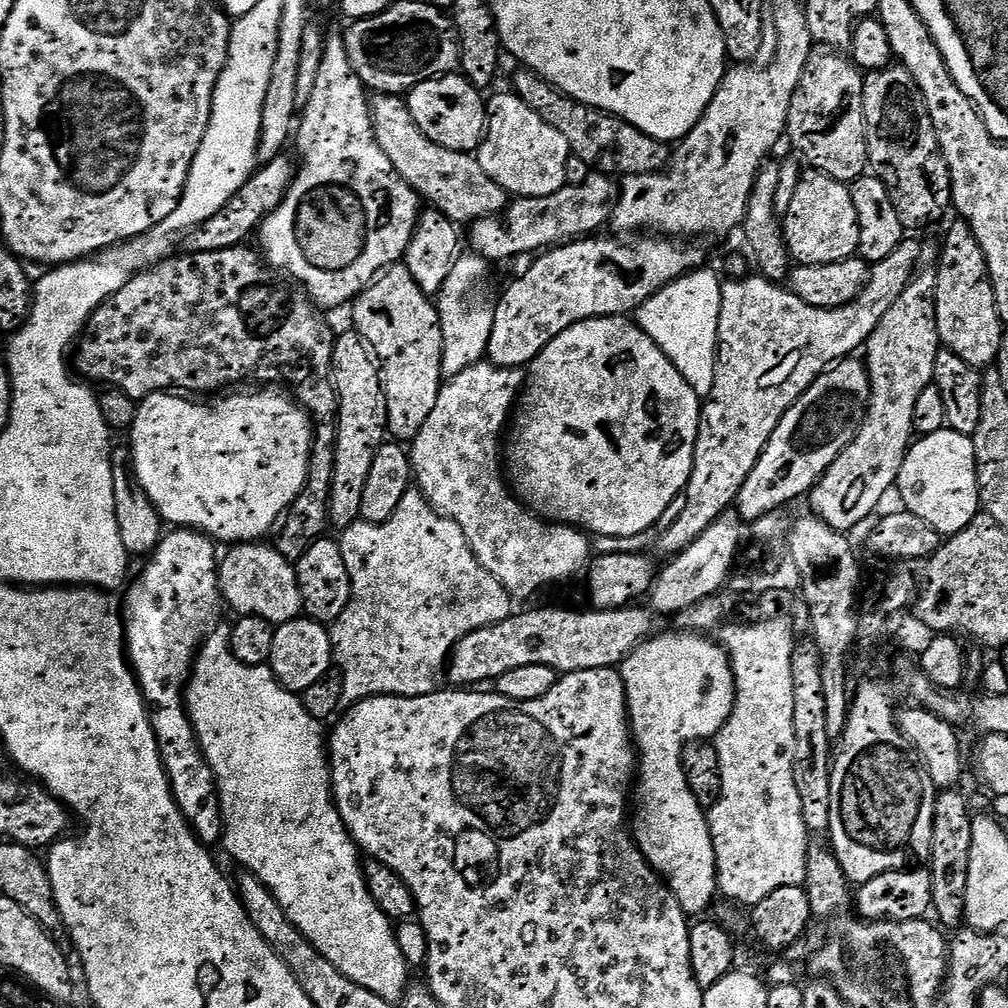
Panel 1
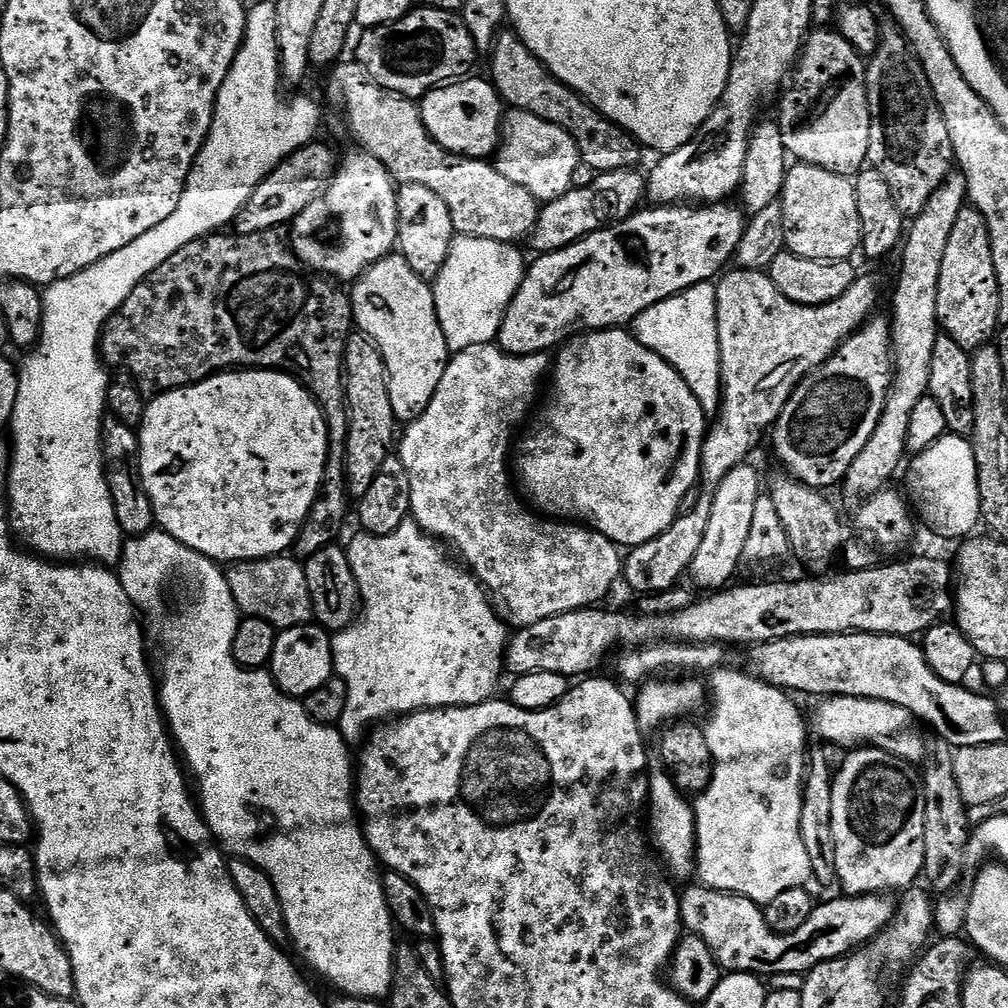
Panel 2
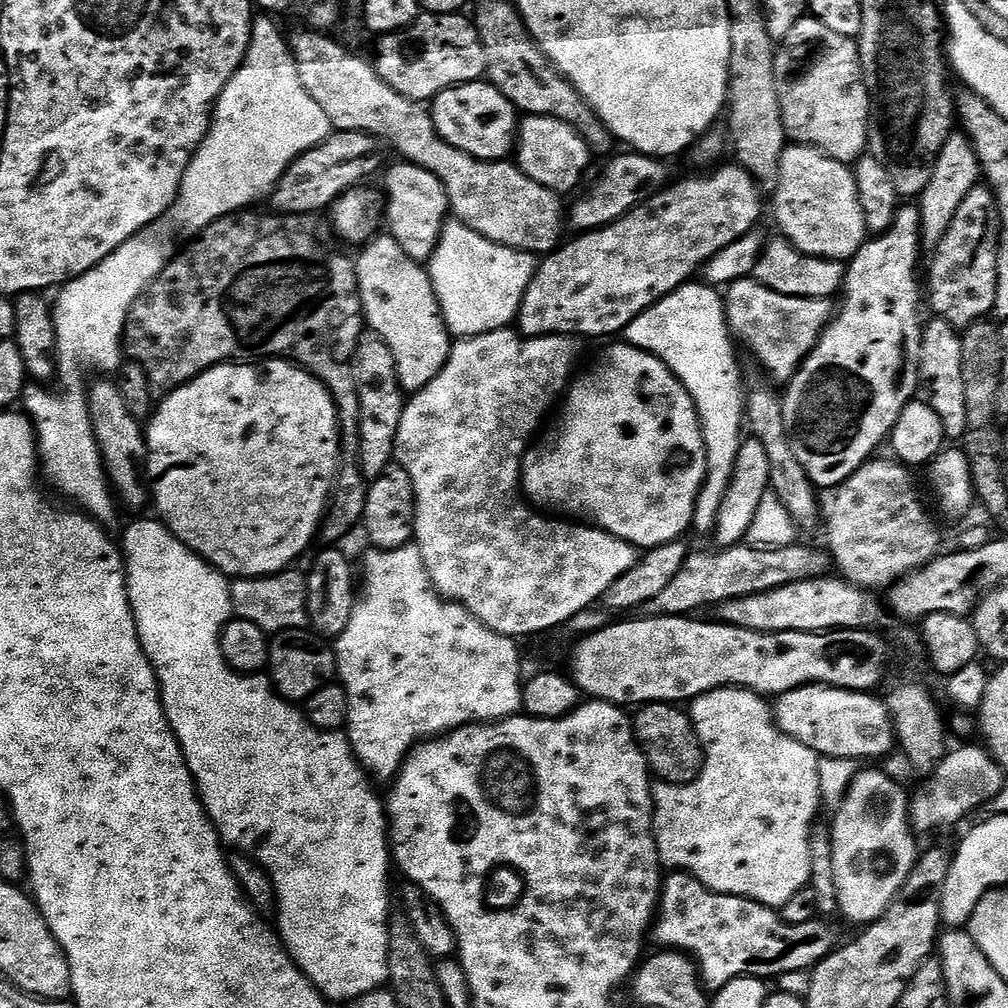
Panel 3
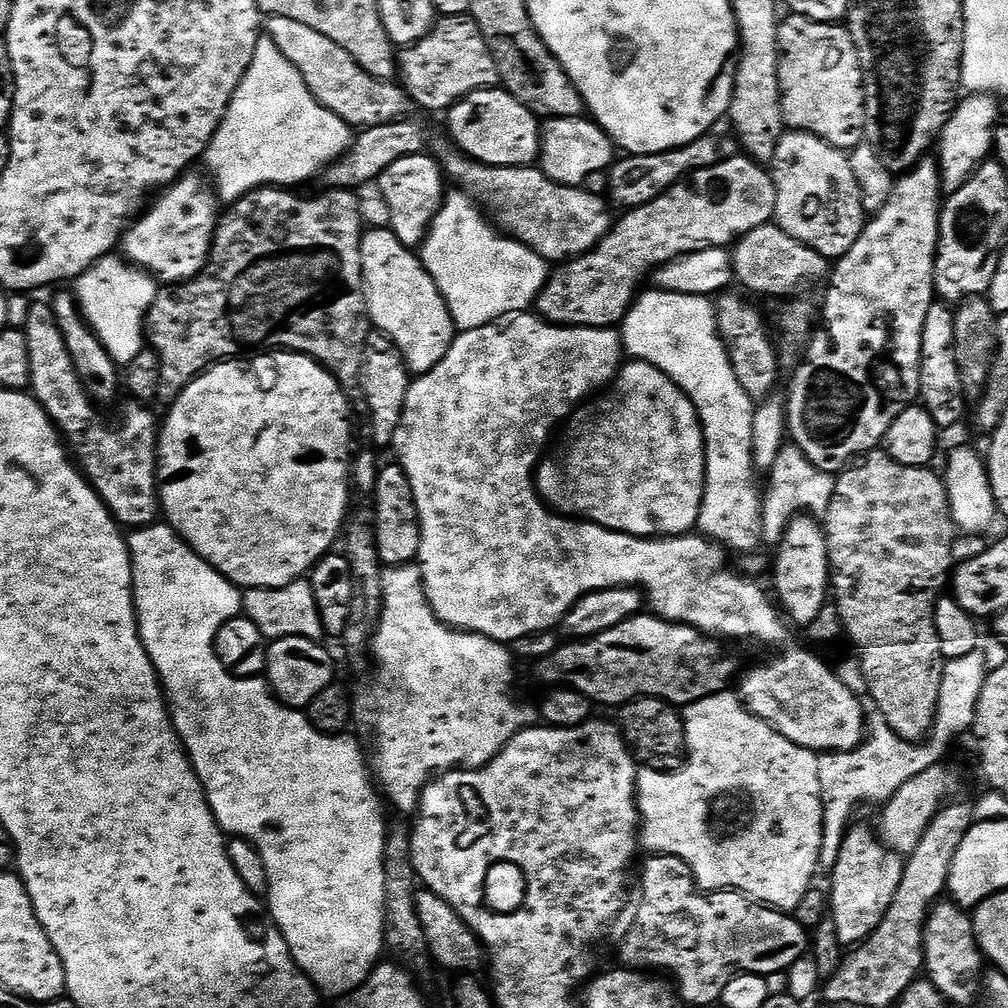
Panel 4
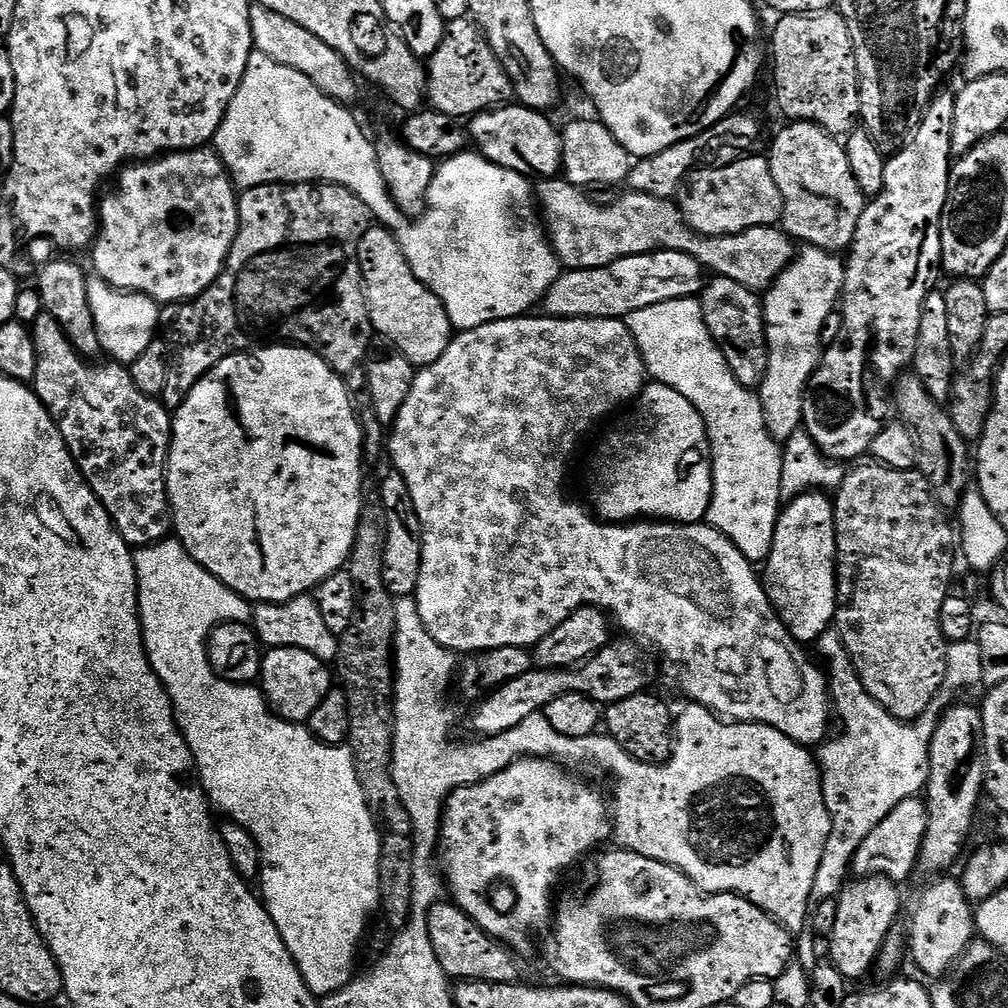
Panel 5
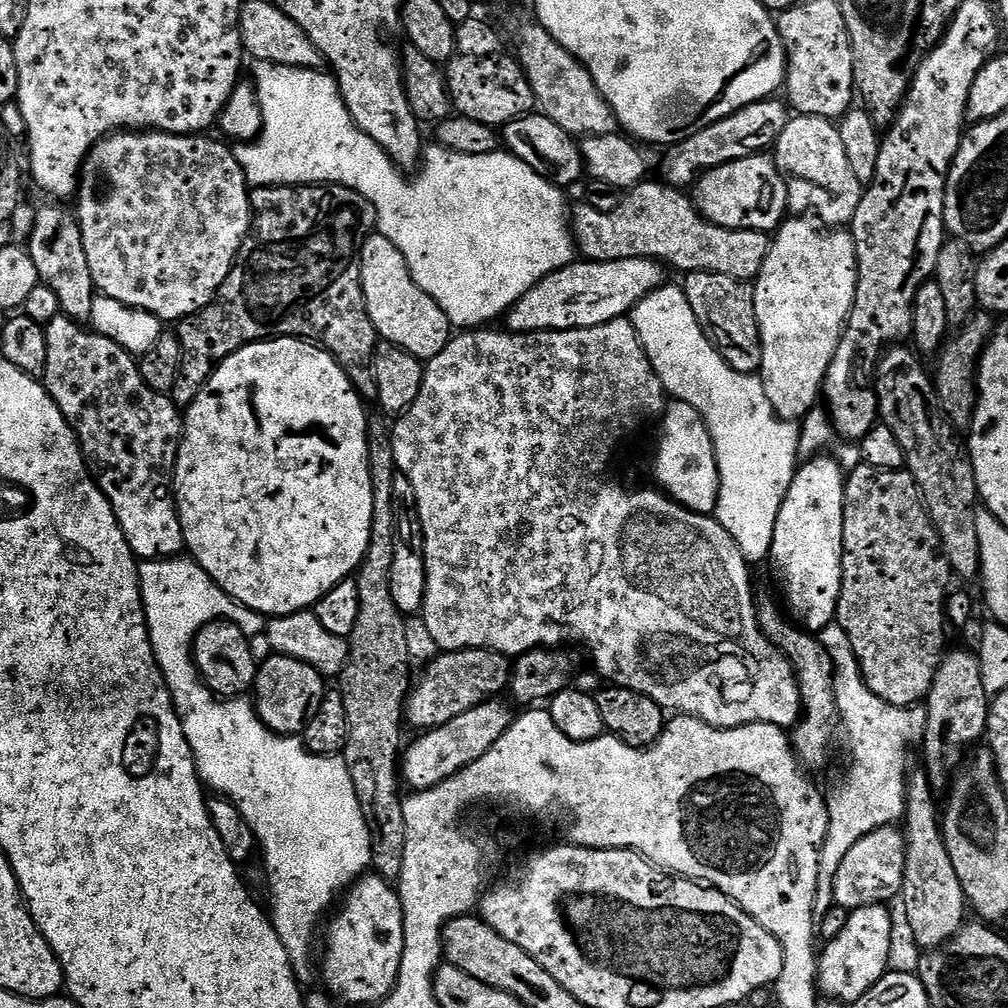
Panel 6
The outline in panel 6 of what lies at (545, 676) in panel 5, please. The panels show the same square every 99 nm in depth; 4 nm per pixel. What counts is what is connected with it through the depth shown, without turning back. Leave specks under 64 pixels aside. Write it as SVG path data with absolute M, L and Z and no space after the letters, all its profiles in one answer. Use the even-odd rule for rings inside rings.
M493 698L485 704L474 706L474 710L466 710L466 714L458 714L446 722L446 726L427 729L421 740L416 740L412 745L405 747L402 752L402 780L409 789L423 790L433 788L443 782L452 779L455 772L460 772L466 766L478 762L482 754L506 734L506 730L512 725L514 719L513 705L504 698Z

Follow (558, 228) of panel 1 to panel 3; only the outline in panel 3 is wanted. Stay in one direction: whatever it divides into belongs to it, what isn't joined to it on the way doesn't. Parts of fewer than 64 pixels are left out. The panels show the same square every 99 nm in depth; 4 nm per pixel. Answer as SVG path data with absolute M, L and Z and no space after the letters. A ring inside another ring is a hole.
M631 150L625 153L625 156L613 155L607 161L606 171L598 184L592 191L585 191L573 208L571 205L570 224L571 227L573 224L577 228L577 233L583 234L593 232L596 228L605 228L607 224L622 219L627 212L633 212L639 204L669 187L668 168L664 165L667 163L661 162L657 157L645 156Z

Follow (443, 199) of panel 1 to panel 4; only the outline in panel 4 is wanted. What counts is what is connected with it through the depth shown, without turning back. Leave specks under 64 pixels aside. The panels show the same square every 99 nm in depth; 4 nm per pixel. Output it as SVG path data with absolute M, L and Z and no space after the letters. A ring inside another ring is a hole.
M277 16L267 17L266 34L296 67L298 74L302 74L302 82L306 82L310 94L314 94L317 102L326 106L326 110L338 114L338 118L347 122L349 128L373 128L386 122L405 119L411 113L408 111L413 111L414 105L399 83L379 80L366 74L366 70L362 70L362 66L358 66L358 62L354 62L354 58L350 58L350 54L346 54L338 42L330 42L326 34L318 34L318 30L302 26L302 22ZM463 154L455 155L443 157L442 168L447 179L451 183L453 180L456 183L453 185L459 186L467 192L477 205L491 217L499 231L511 239L522 242L530 250L534 250L534 254L538 254L543 260L567 262L577 256L584 256L612 229L614 216L608 213L609 205L606 203L605 197L590 194L584 187L554 182L536 166L490 168L487 164L479 164L477 160L470 160Z

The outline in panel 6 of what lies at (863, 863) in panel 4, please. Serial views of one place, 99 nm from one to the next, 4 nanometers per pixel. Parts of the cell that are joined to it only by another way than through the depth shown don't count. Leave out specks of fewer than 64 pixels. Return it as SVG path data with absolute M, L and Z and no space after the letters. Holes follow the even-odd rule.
M878 903L851 909L842 934L823 945L818 956L818 988L825 997L841 1002L854 1002L862 998L862 994L872 989L885 972L889 971L888 959L892 956L892 916L884 908L887 907L883 903Z

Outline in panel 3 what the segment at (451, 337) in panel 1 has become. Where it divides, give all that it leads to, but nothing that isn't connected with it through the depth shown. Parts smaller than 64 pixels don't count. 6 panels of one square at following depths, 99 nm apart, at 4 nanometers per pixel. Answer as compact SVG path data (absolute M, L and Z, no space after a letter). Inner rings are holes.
M448 222L432 259L427 261L426 271L449 333L456 338L467 338L509 327L519 317L520 303L537 267L538 260L533 253L495 244L465 224Z

